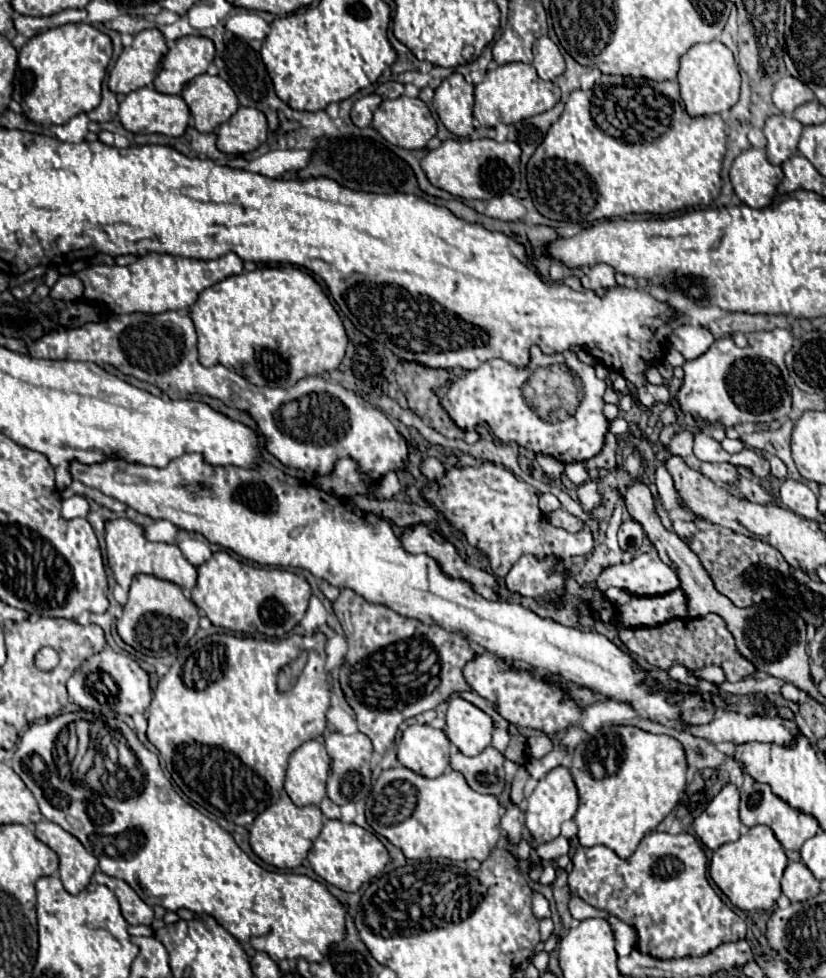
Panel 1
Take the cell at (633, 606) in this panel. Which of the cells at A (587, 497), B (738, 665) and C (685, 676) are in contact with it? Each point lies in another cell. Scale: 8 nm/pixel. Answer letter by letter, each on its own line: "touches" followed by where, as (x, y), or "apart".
A: apart
B: touches (654, 625)
C: apart

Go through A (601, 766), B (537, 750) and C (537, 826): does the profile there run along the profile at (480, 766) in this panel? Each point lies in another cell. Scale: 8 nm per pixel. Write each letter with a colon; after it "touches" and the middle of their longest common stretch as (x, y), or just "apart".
A: apart
B: apart
C: apart

